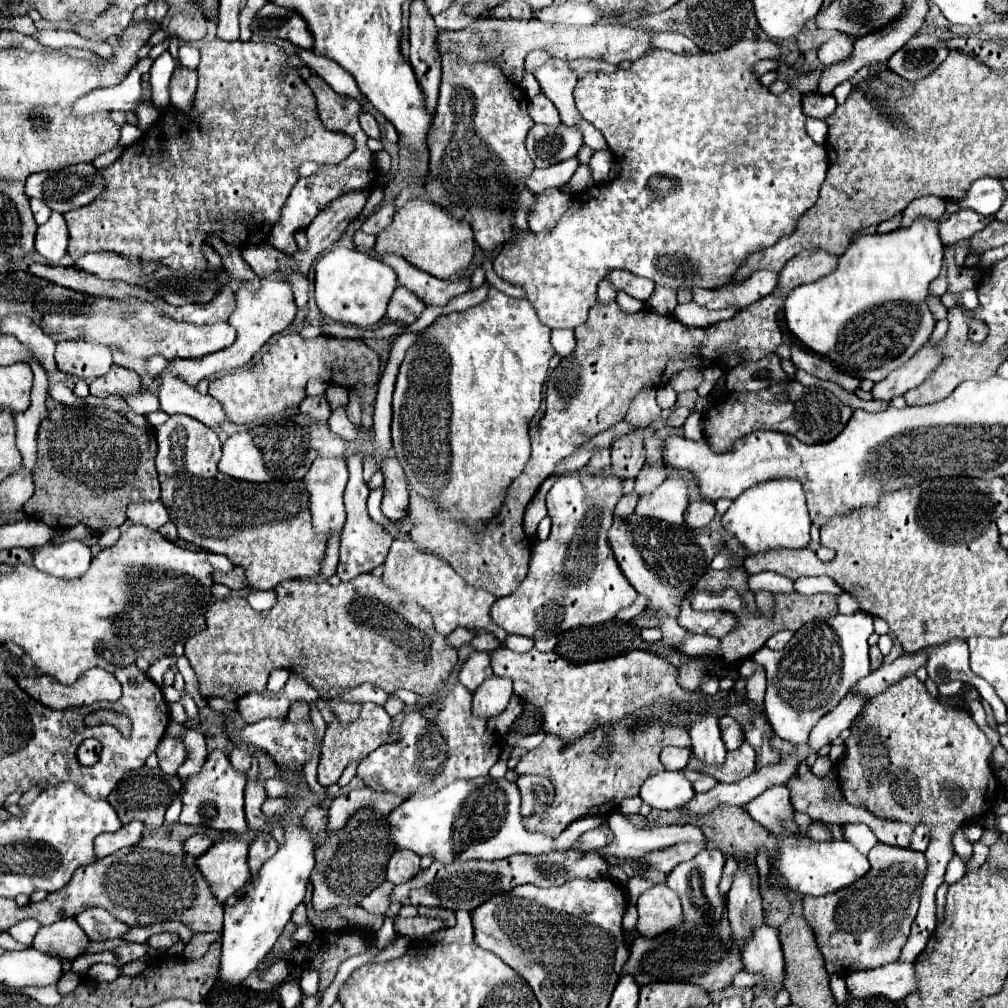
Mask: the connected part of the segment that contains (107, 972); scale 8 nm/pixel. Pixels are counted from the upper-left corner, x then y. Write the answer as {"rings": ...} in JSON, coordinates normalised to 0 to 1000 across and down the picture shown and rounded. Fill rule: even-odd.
{"rings":[[[96,955],[88,961],[88,969],[94,973],[114,973],[118,967],[120,967],[120,961],[116,957]]]}

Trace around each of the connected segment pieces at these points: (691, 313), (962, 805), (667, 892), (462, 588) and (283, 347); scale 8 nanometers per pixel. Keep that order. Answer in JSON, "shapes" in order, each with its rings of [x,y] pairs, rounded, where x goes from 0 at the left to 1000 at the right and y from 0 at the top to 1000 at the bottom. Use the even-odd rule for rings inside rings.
{"shapes":[[[[678,301],[678,303],[672,303],[670,307],[670,314],[682,322],[682,324],[701,324],[701,322],[707,322],[707,320],[713,320],[725,316],[733,307],[731,305],[721,305],[721,307],[711,307],[711,309],[705,309],[705,307],[699,307],[691,301]]],[[[903,670],[890,677],[880,688],[866,691],[858,697],[856,705],[844,717],[844,731],[838,735],[838,749],[828,757],[828,769],[836,791],[844,799],[856,799],[864,807],[888,814],[898,814],[902,818],[918,816],[924,820],[924,836],[918,844],[920,850],[920,868],[914,880],[914,898],[904,922],[904,932],[896,939],[894,953],[908,953],[918,941],[926,922],[928,922],[928,884],[936,876],[938,862],[945,850],[943,828],[949,820],[961,814],[969,814],[973,809],[979,809],[987,799],[989,791],[989,773],[983,761],[985,737],[969,721],[963,709],[955,703],[932,697],[911,675]]],[[[648,878],[632,894],[634,914],[632,924],[638,930],[650,930],[678,916],[676,894],[662,878]]],[[[390,537],[388,547],[380,559],[380,574],[384,574],[384,580],[394,584],[402,596],[412,596],[420,604],[424,604],[430,610],[432,624],[439,630],[447,628],[451,622],[463,622],[463,624],[481,624],[485,628],[491,628],[495,636],[501,636],[501,624],[497,624],[487,614],[487,600],[493,596],[493,592],[477,582],[471,582],[463,578],[447,561],[441,561],[436,553],[428,549],[418,549],[412,545],[410,537]]],[[[295,328],[279,332],[259,358],[247,366],[223,370],[207,380],[207,392],[221,404],[229,420],[243,422],[253,416],[273,412],[283,404],[295,404],[303,394],[303,382],[309,374],[318,374],[330,382],[352,384],[362,382],[358,388],[358,404],[366,404],[372,396],[372,378],[376,372],[376,354],[356,336],[313,334],[303,336]]]]}

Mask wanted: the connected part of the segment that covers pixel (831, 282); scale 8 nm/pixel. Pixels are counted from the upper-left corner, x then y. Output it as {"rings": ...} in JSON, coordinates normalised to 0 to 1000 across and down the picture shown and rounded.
{"rings":[[[910,217],[902,227],[890,227],[880,233],[850,235],[842,247],[832,255],[832,265],[809,281],[789,285],[779,299],[779,316],[783,328],[807,350],[820,354],[832,368],[850,376],[864,376],[872,380],[900,354],[914,346],[926,326],[928,316],[918,301],[920,285],[932,275],[936,263],[936,241],[930,231],[930,219]]]}

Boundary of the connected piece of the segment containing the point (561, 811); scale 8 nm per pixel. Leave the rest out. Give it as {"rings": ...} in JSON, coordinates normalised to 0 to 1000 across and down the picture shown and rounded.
{"rings":[[[620,715],[598,719],[568,735],[559,735],[555,729],[543,727],[541,735],[517,751],[511,761],[513,769],[537,769],[551,779],[551,799],[533,813],[519,813],[525,824],[539,824],[553,830],[557,824],[580,809],[602,811],[604,805],[614,803],[614,795],[634,789],[642,771],[648,769],[648,759],[654,759],[654,747],[662,739],[686,741],[686,731],[680,721],[640,719],[624,723]]]}

